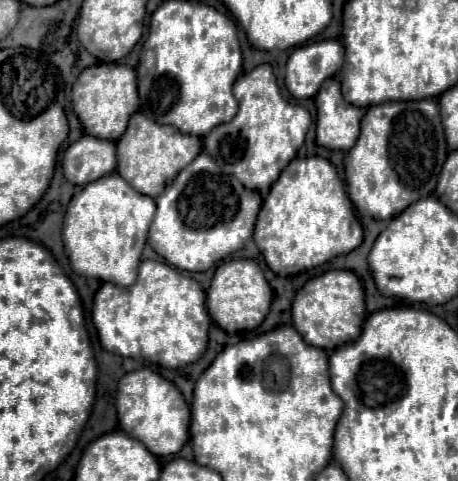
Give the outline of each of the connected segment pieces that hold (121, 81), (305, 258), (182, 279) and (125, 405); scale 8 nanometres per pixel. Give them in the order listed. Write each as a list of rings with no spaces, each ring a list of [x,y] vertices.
[[[95,64],[85,68],[73,84],[71,102],[77,118],[81,120],[83,128],[91,136],[99,136],[103,140],[119,140],[125,132],[127,122],[133,112],[139,108],[139,94],[137,94],[137,78],[135,70],[123,64]]]
[[[313,156],[295,158],[281,172],[259,210],[253,238],[267,266],[279,276],[291,276],[355,250],[363,242],[363,228],[335,166],[325,158]]]
[[[143,260],[139,264],[139,278],[129,288],[119,288],[115,284],[103,284],[95,294],[92,321],[99,334],[99,342],[105,350],[121,356],[139,356],[151,364],[163,368],[187,366],[203,354],[207,348],[207,332],[211,318],[206,309],[206,293],[188,273],[179,271],[161,260]]]
[[[151,368],[133,370],[119,380],[115,406],[117,406],[119,428],[131,438],[139,440],[155,456],[177,454],[189,438],[191,412],[187,402],[183,400],[181,392],[173,382],[165,380]]]

